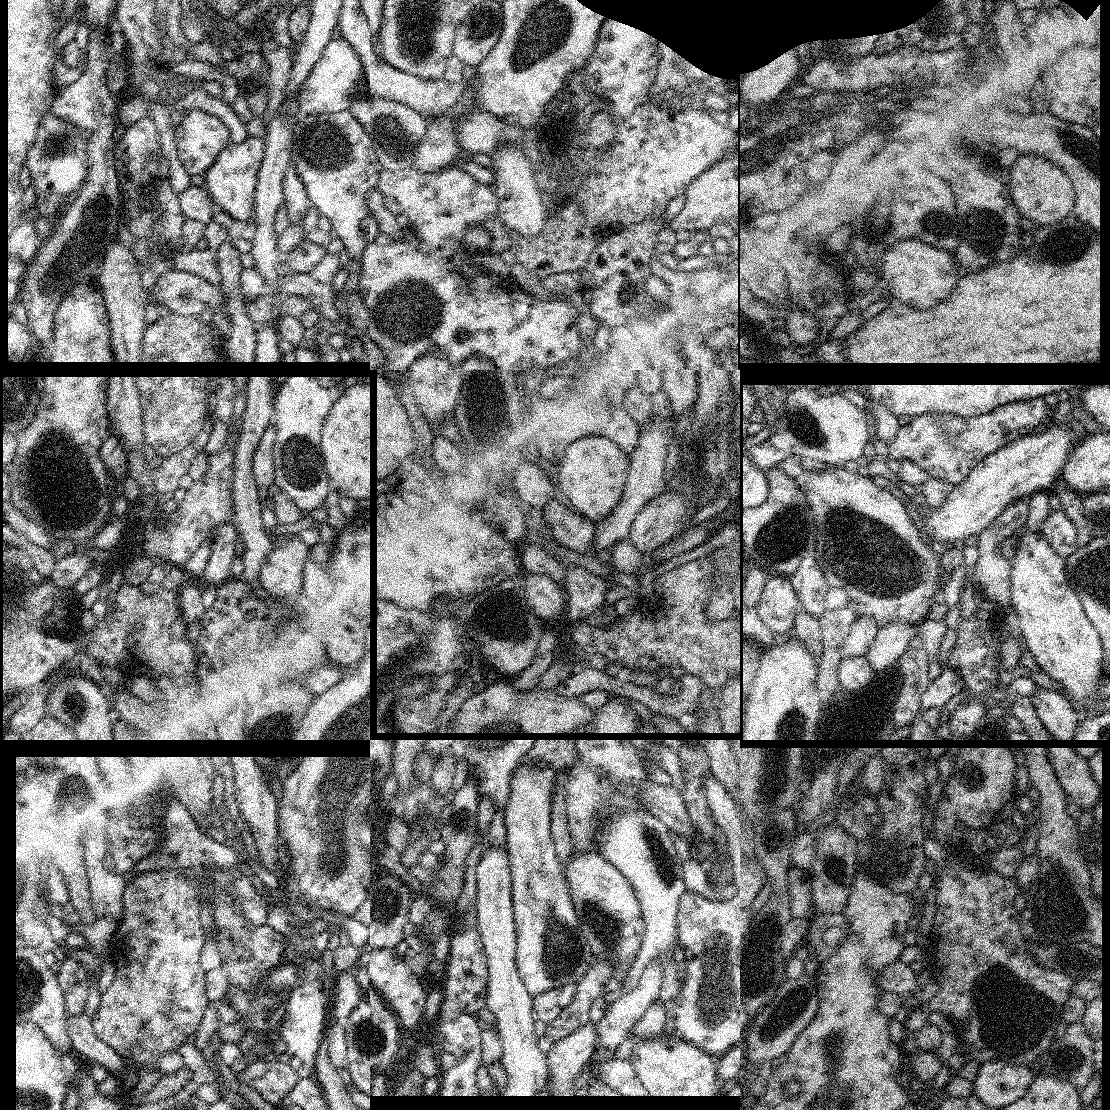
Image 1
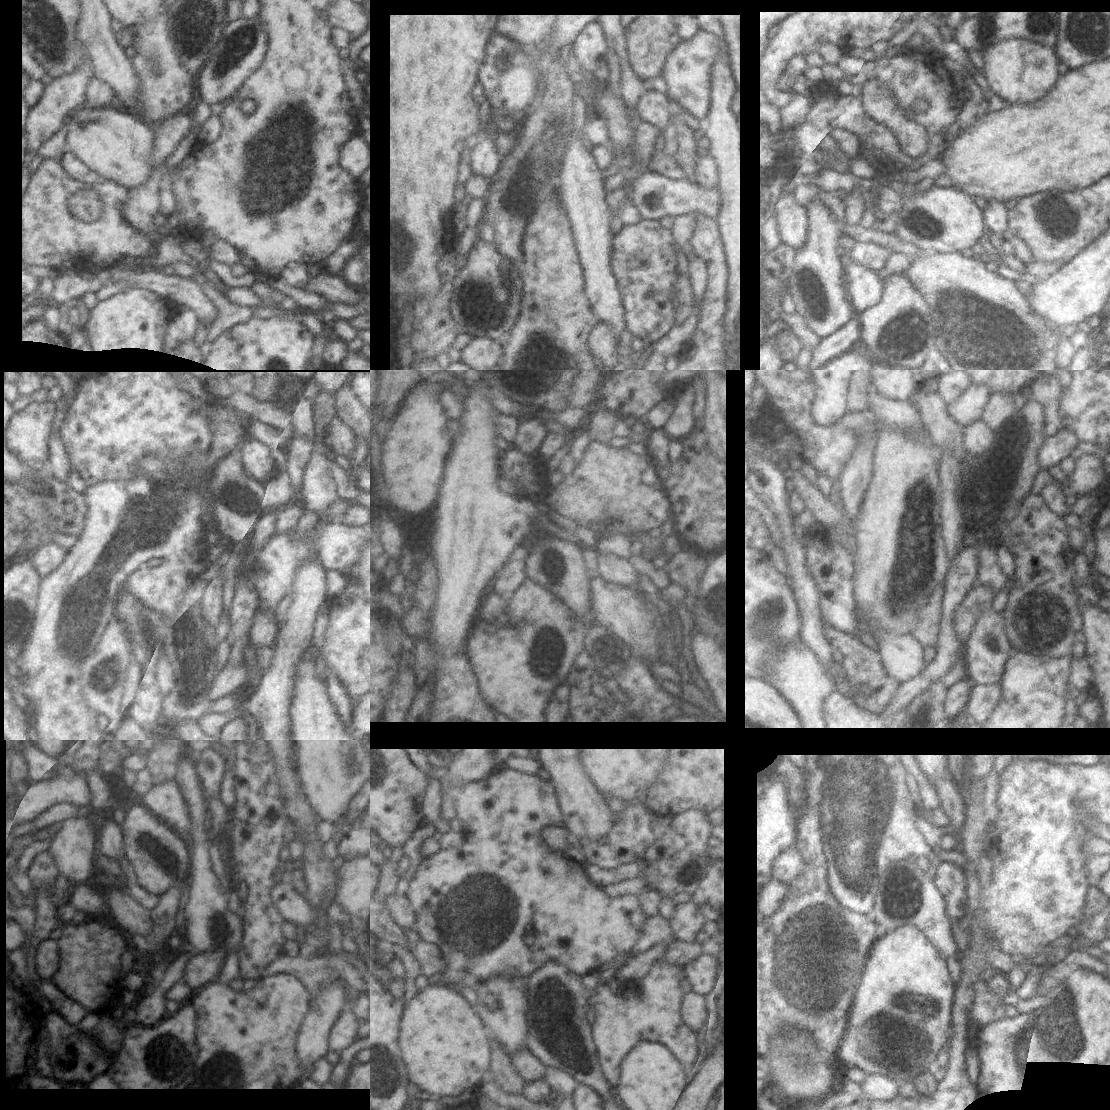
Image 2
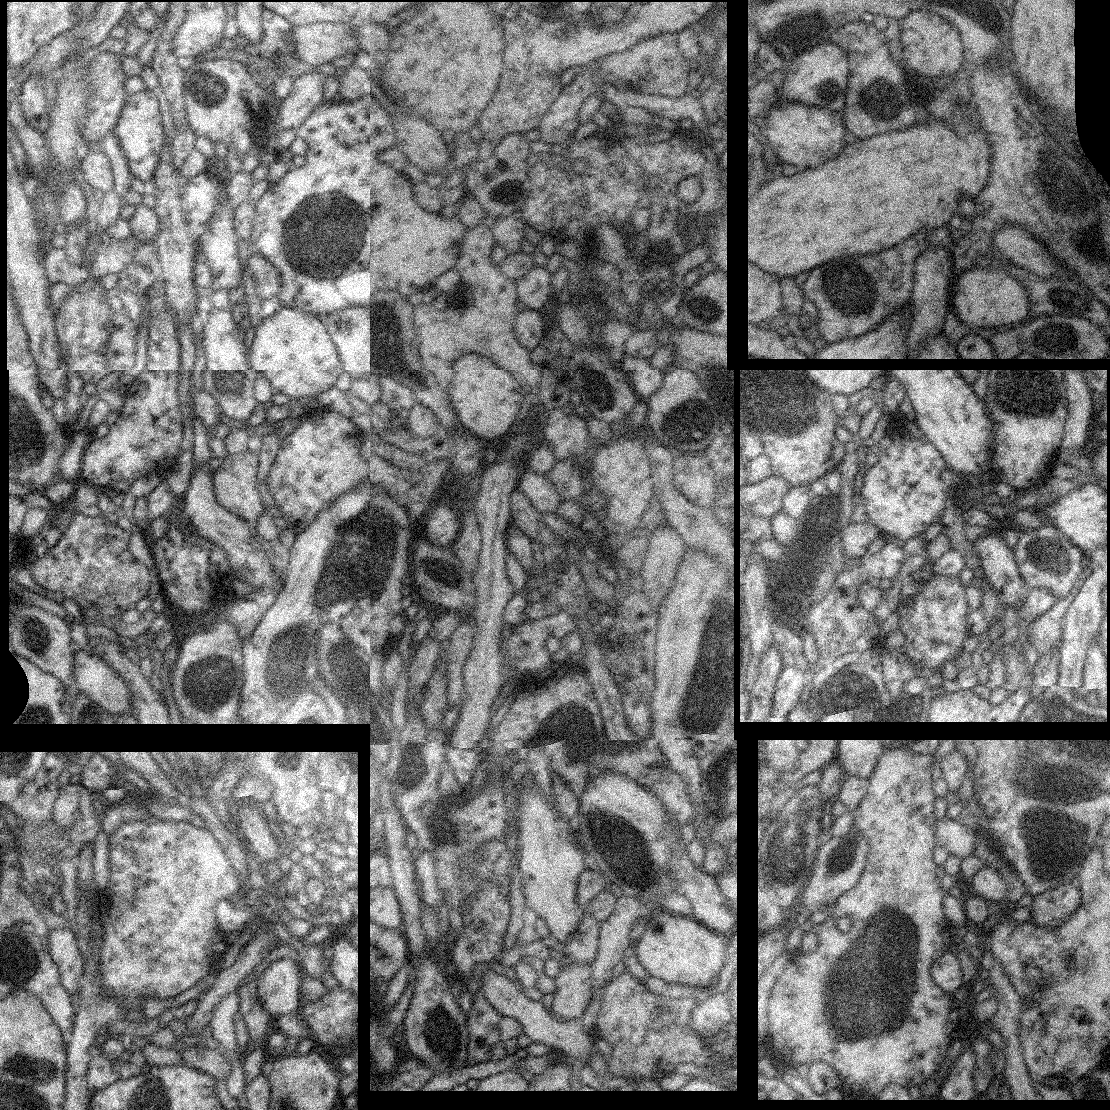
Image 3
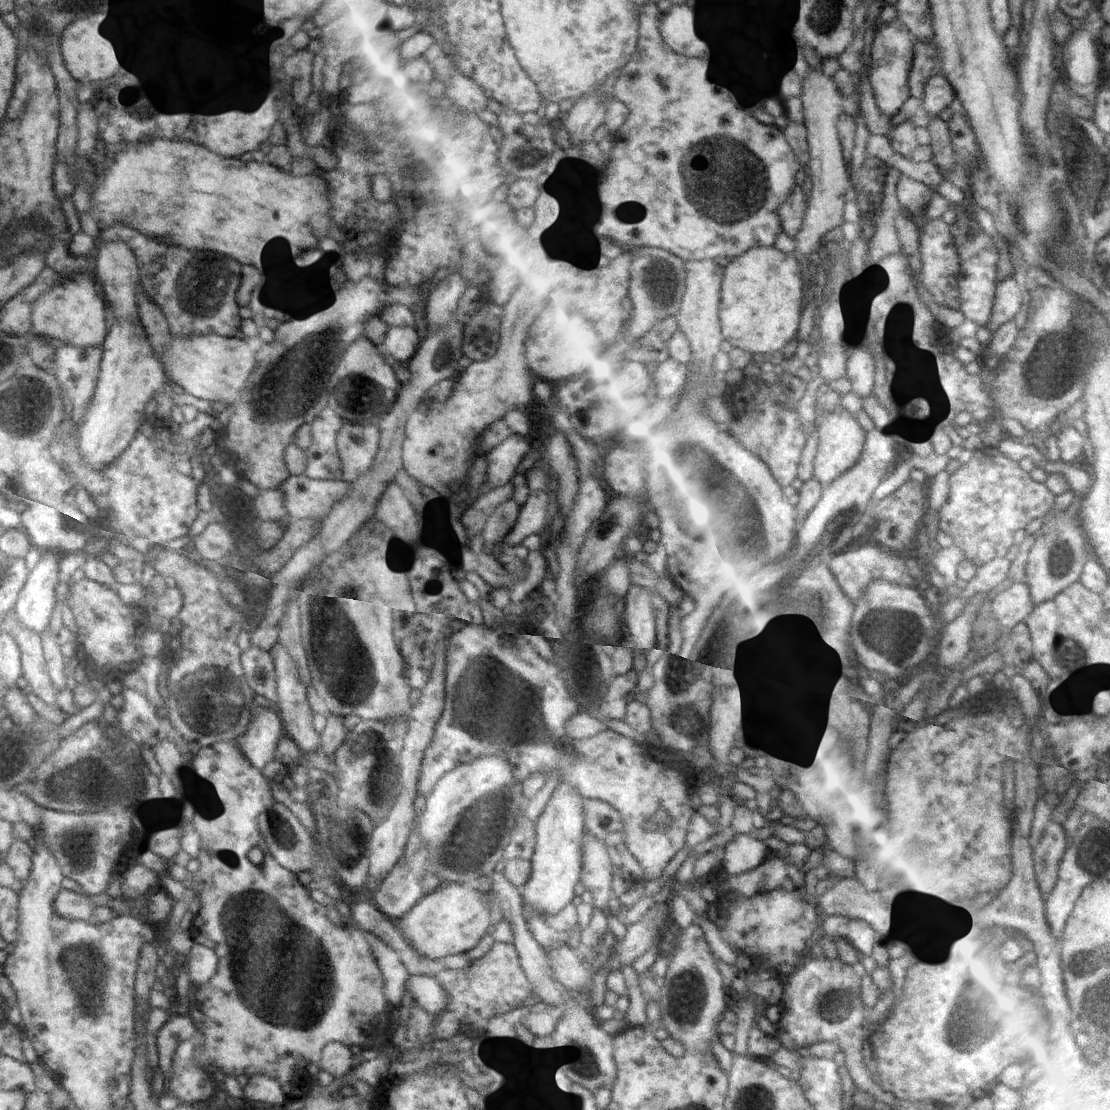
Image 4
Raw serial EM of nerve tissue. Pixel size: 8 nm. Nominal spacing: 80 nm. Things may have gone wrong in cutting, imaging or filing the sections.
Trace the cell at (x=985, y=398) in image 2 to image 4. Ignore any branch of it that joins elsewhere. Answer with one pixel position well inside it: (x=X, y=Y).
(x=306, y=499)

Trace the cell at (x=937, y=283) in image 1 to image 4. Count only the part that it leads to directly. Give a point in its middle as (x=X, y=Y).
(x=237, y=121)

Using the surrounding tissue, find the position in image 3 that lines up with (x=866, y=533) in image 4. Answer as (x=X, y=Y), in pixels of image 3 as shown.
(x=220, y=586)

